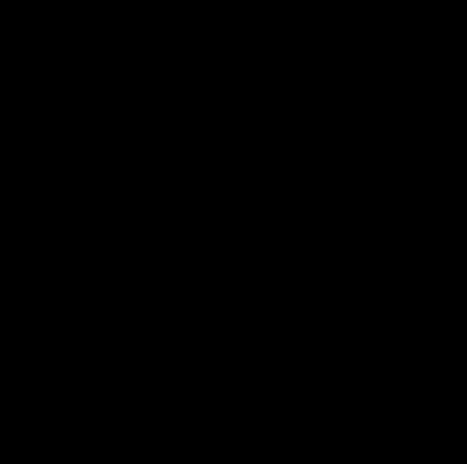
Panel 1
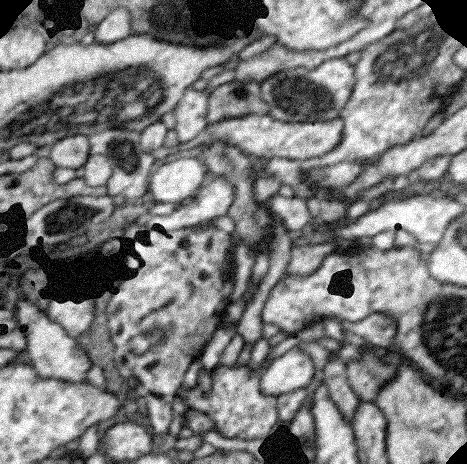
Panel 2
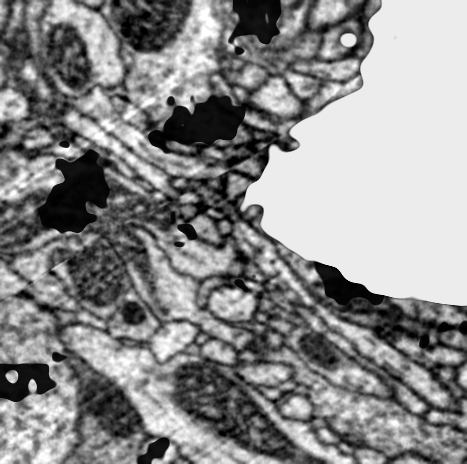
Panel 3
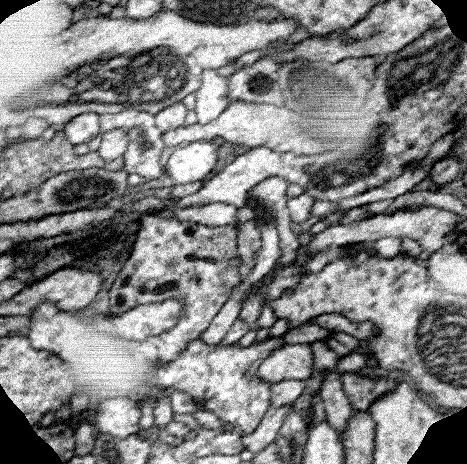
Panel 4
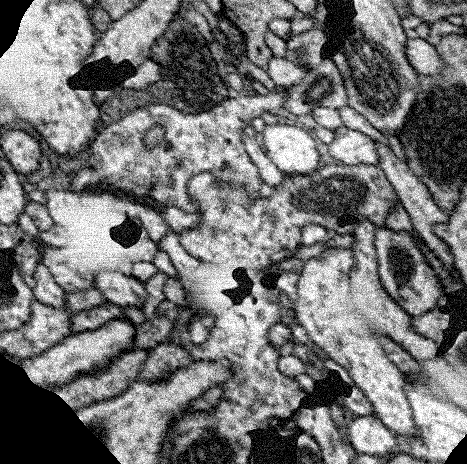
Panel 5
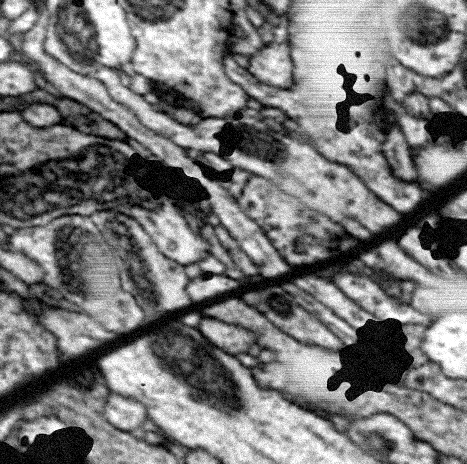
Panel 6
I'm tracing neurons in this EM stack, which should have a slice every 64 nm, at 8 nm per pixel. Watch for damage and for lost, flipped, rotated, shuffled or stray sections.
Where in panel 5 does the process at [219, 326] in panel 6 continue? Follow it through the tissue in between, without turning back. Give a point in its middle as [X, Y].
[281, 70]

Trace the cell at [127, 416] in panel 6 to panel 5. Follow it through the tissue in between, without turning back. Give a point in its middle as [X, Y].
[422, 56]

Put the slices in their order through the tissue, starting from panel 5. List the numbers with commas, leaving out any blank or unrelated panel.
5, 2, 4, 3, 6

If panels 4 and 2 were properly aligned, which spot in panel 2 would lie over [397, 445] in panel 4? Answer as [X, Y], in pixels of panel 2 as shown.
[410, 439]

